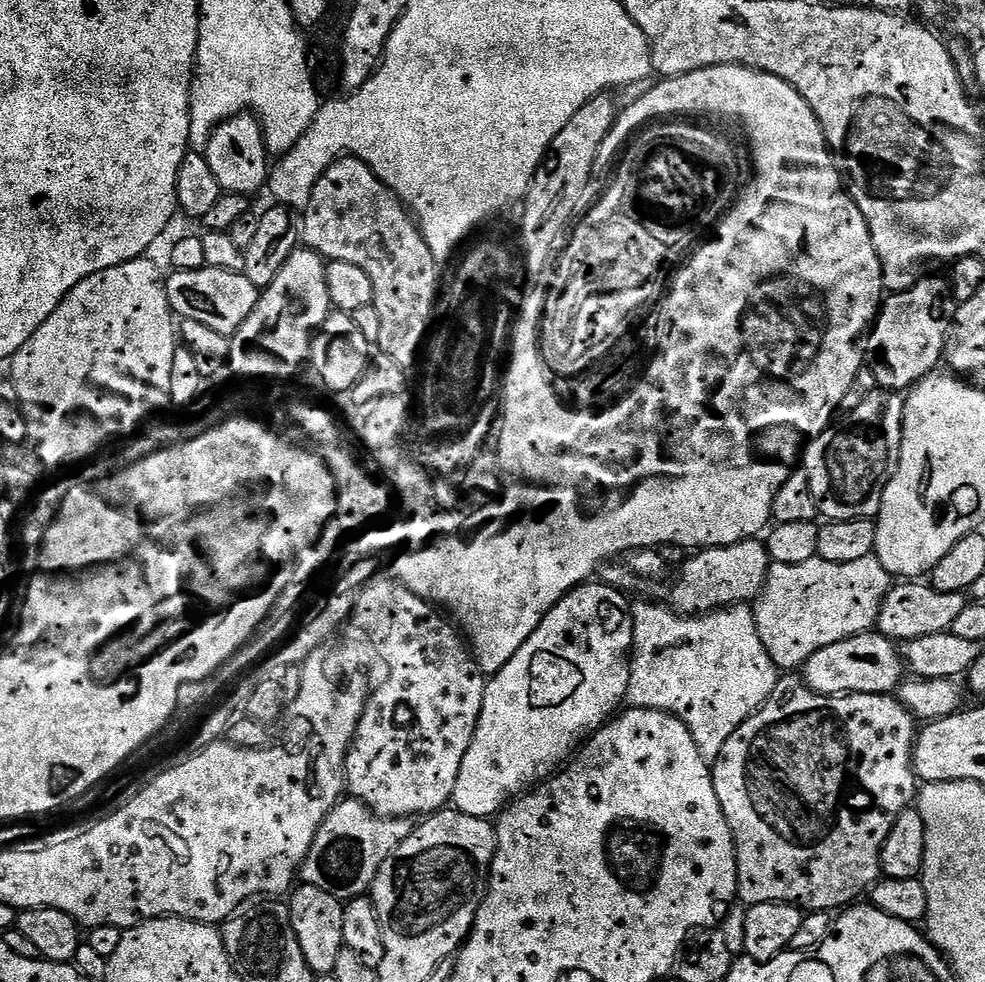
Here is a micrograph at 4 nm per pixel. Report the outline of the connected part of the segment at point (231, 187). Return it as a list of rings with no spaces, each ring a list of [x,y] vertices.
[[[251,114],[234,116],[217,126],[209,138],[206,155],[210,162],[210,170],[214,170],[214,178],[218,178],[225,193],[251,197],[252,192],[267,185],[270,175],[270,153],[264,142],[264,129],[260,127],[259,119]]]

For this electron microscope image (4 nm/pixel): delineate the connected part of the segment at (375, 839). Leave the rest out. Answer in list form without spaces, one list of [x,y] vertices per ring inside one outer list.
[[[341,799],[322,822],[300,865],[299,879],[310,886],[326,890],[341,902],[363,897],[371,889],[386,858],[392,856],[392,851],[407,840],[413,830],[413,825],[407,819],[390,820],[371,812],[361,800]]]

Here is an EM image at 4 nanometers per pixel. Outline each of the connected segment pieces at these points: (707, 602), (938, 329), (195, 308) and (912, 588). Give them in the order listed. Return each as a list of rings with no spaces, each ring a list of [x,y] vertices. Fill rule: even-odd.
[[[760,538],[725,548],[706,548],[689,556],[692,557],[685,562],[680,577],[672,584],[670,604],[681,616],[702,616],[705,612],[717,612],[719,608],[744,606],[755,601],[773,565],[767,543]]]
[[[925,275],[914,287],[905,292],[893,292],[881,303],[876,323],[872,325],[866,337],[866,360],[872,363],[872,376],[881,389],[889,392],[907,393],[923,376],[931,376],[946,356],[948,336],[952,333],[952,324],[956,320],[958,307],[952,286],[943,275]]]
[[[207,266],[198,270],[173,271],[167,277],[169,302],[173,313],[180,320],[202,322],[218,330],[218,334],[226,334],[229,338],[236,335],[236,331],[250,318],[254,306],[260,300],[261,289],[250,282],[243,272],[218,270]]]
[[[896,582],[884,599],[876,628],[888,640],[907,642],[926,638],[926,634],[942,634],[951,630],[958,614],[966,610],[969,597],[962,592],[943,592],[928,582]]]

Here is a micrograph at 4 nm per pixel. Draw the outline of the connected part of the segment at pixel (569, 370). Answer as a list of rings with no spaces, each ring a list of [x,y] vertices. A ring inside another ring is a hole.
[[[644,288],[606,298],[551,298],[554,304],[544,304],[538,333],[540,357],[549,366],[551,375],[567,378],[577,376],[580,368],[592,368],[606,354],[610,340],[619,335],[628,315],[632,316],[632,311],[658,296],[658,290]]]

